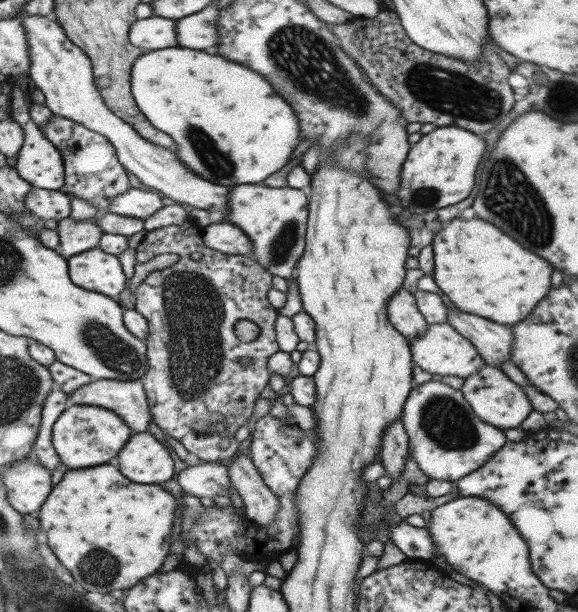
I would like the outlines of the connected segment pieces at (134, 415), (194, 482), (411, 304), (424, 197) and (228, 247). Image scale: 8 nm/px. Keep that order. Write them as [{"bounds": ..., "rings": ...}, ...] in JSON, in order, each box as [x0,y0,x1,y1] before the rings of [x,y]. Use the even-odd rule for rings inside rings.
[{"bounds":[68,380,153,432],"rings":[[[93,380],[68,394],[68,405],[100,406],[114,411],[136,432],[148,432],[153,421],[142,380]]]},{"bounds":[177,462,234,499],"rings":[[[216,462],[188,465],[178,474],[177,480],[184,492],[198,499],[214,499],[215,496],[229,496],[230,490],[234,492],[228,469]]]},{"bounds":[388,288,428,341],"rings":[[[403,288],[388,304],[388,319],[410,341],[424,337],[428,331],[428,323],[420,313],[415,297]]]},{"bounds":[390,126,486,216],"rings":[[[442,126],[422,135],[411,148],[400,170],[400,188],[390,197],[393,209],[410,216],[452,206],[468,198],[476,184],[476,168],[486,154],[486,142],[480,136],[457,126]]]},{"bounds":[202,222,254,254],"rings":[[[220,222],[202,227],[202,239],[206,246],[226,254],[254,254],[254,245],[250,237],[235,224]]]}]

